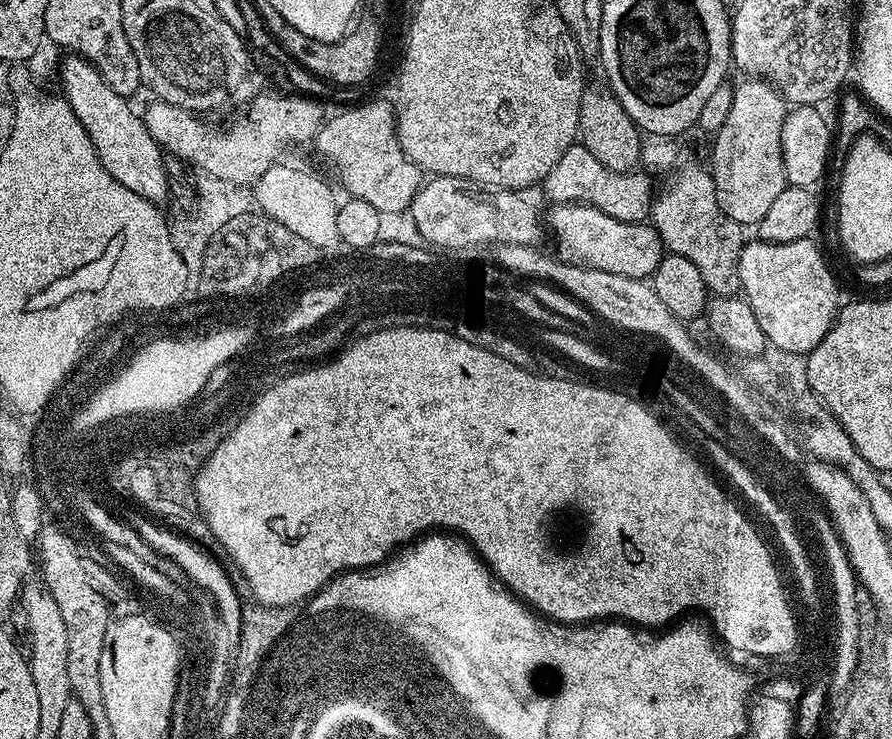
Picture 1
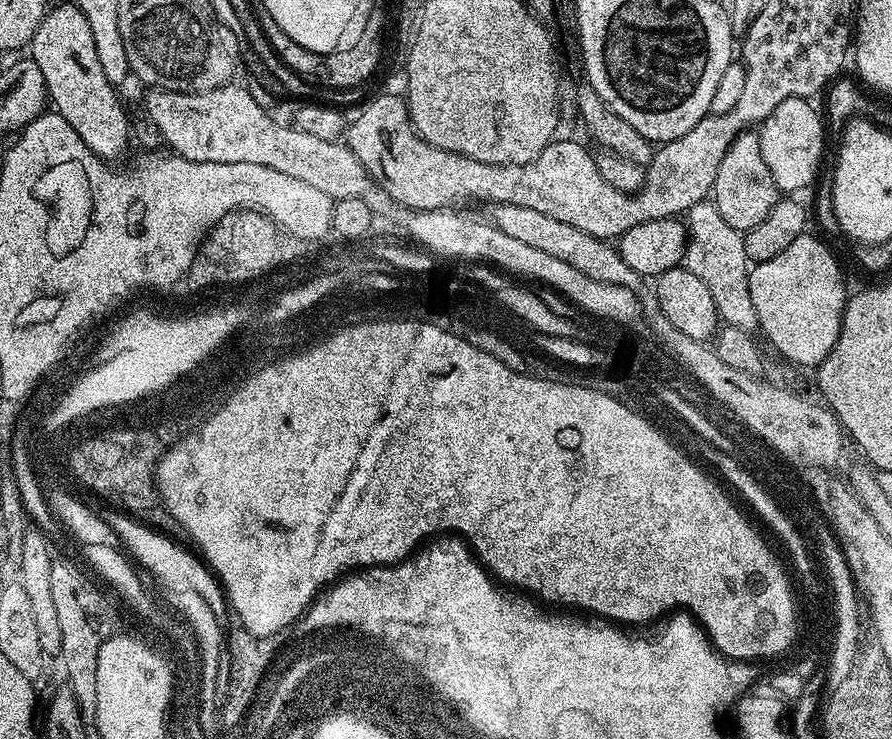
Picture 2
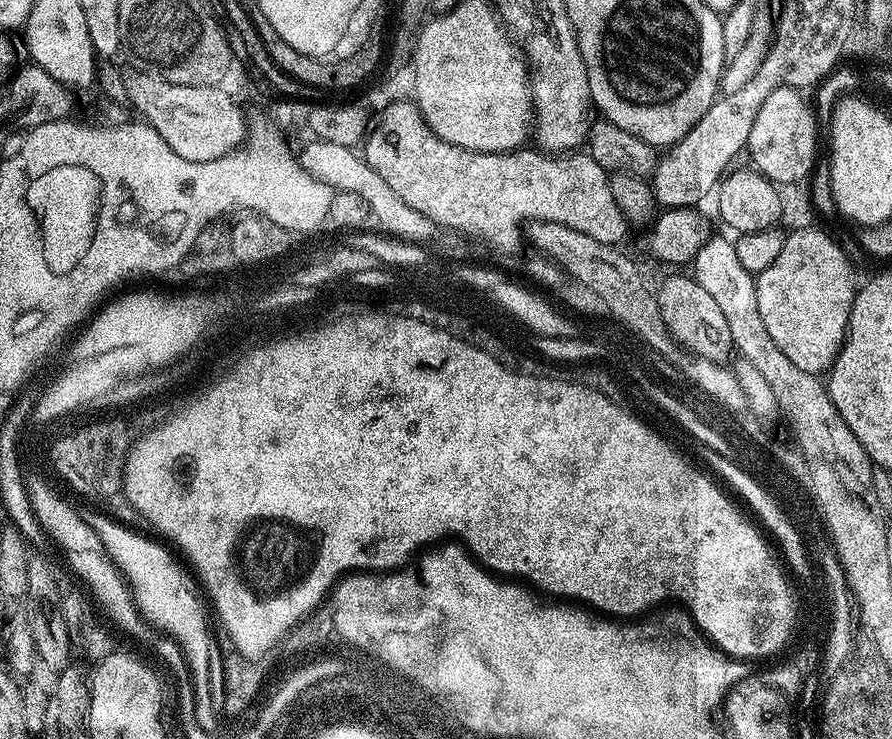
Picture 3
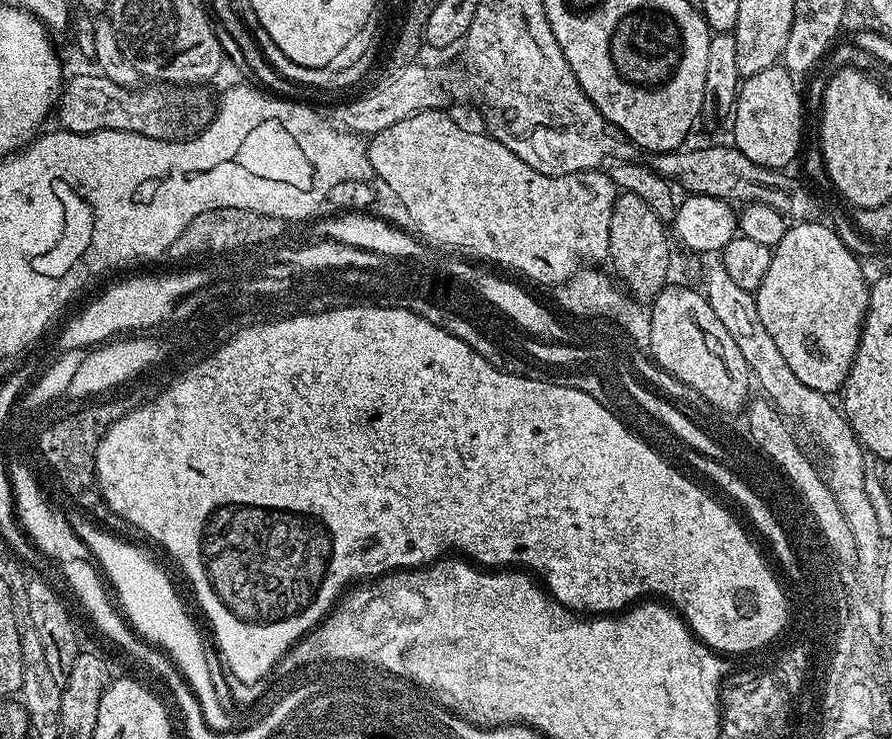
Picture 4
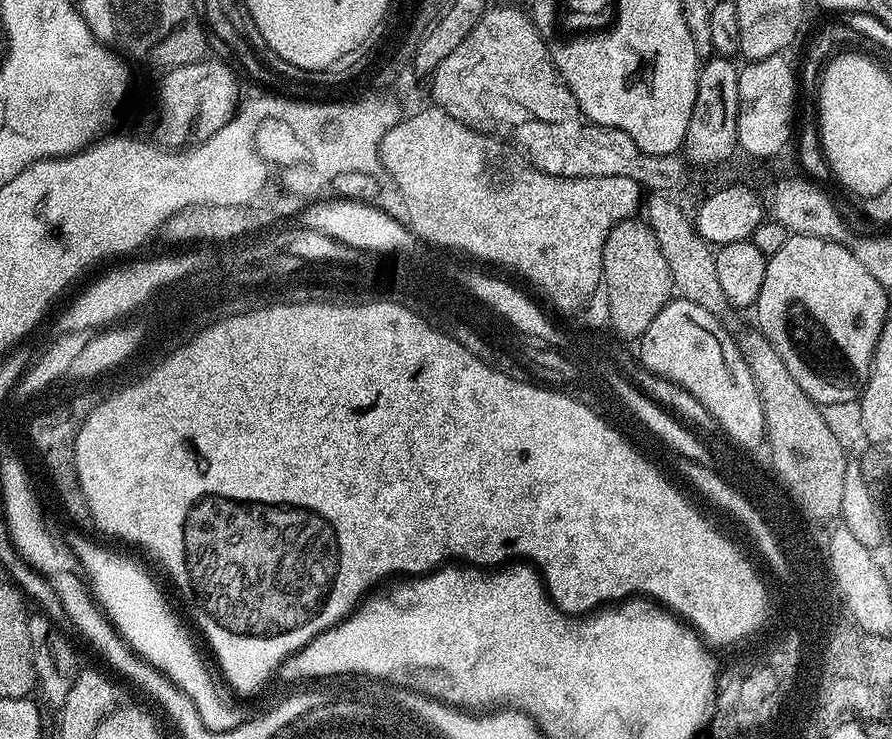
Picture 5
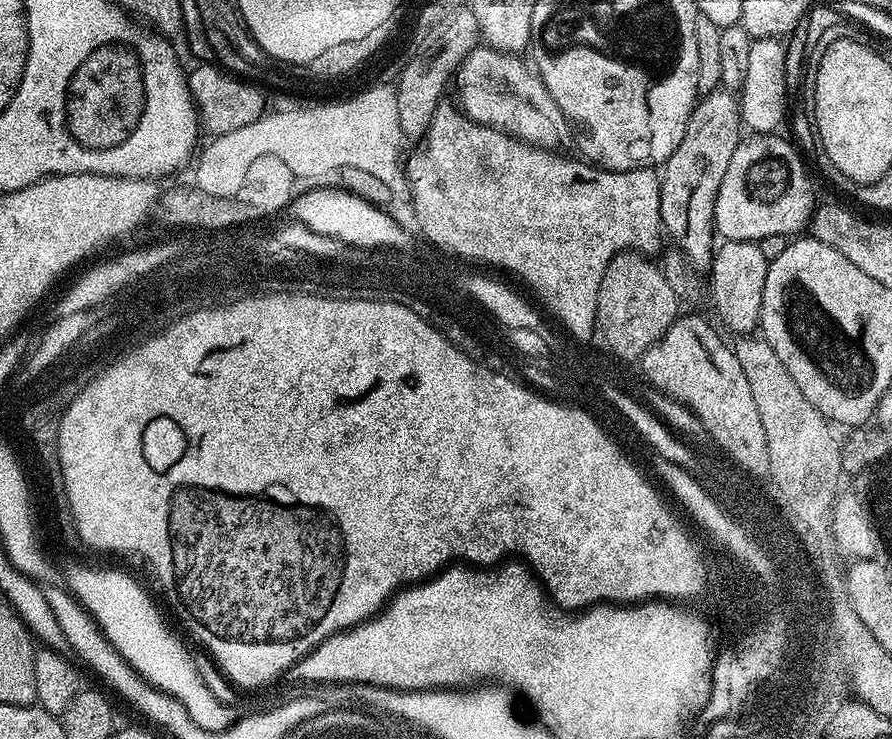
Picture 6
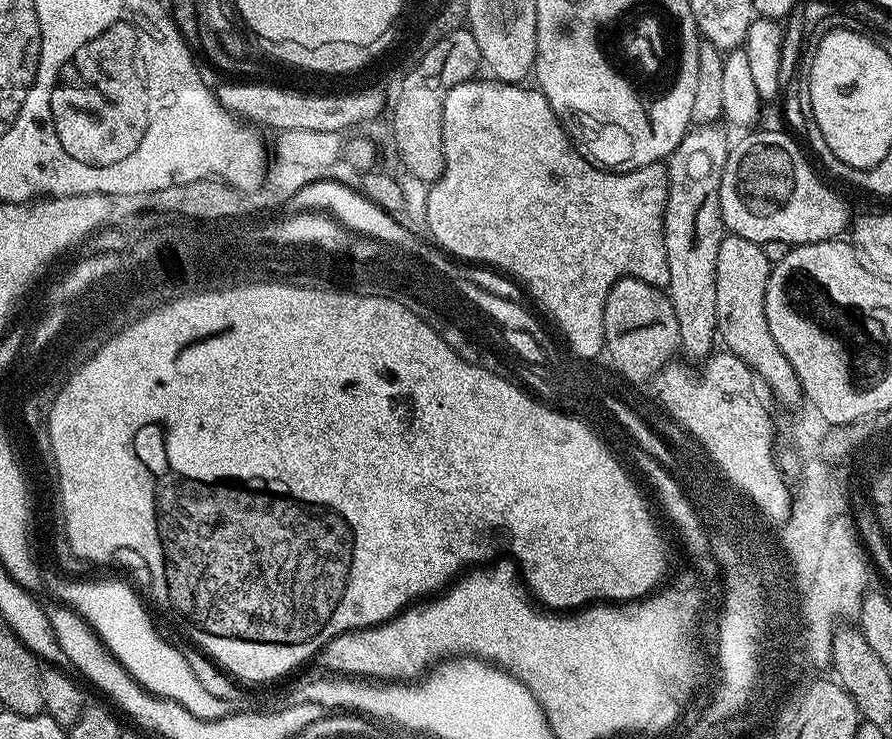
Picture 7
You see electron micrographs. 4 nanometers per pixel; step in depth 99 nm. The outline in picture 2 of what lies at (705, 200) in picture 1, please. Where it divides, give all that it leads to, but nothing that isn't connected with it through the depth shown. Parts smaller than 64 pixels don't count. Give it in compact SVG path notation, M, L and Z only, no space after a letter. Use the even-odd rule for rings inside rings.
M712 202L696 204L687 209L686 227L688 246L684 249L683 267L706 282L710 298L714 298L716 315L724 324L732 324L736 328L755 333L758 325L754 302L750 299L750 261L743 235L734 230L734 226L730 226L730 222L722 218L722 214L718 214L715 203Z

